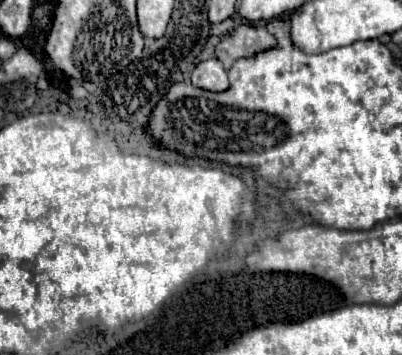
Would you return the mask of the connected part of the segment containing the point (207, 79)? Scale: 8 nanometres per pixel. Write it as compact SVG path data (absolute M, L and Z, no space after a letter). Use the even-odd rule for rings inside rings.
M204 60L198 64L192 72L192 84L196 88L208 90L208 92L224 92L228 84L228 72L224 70L220 60Z

